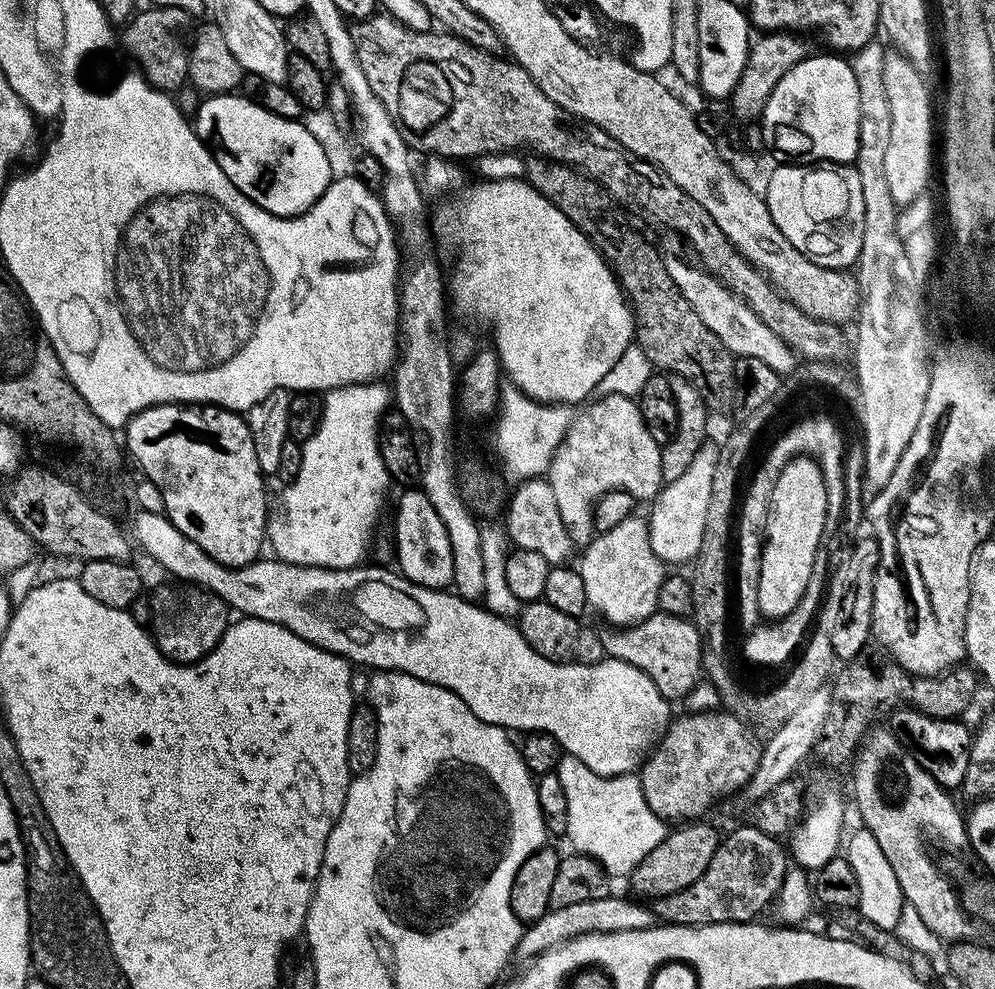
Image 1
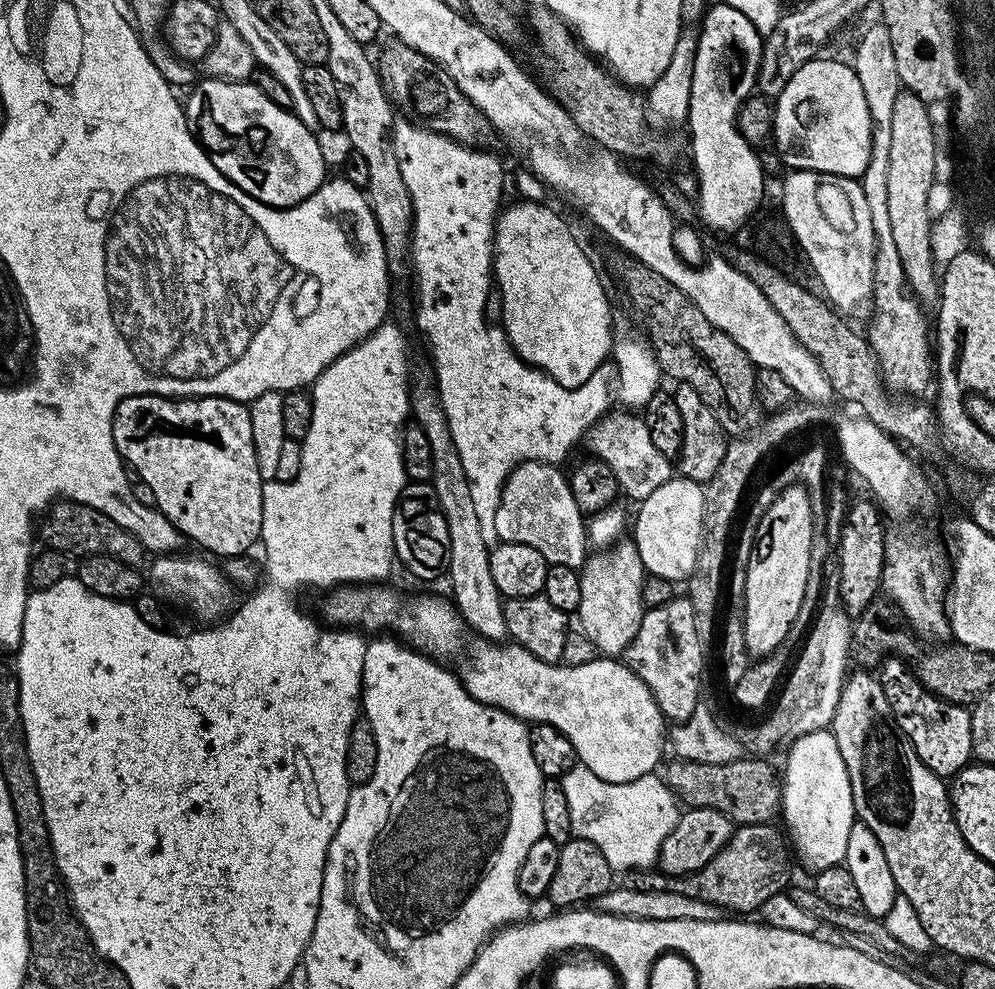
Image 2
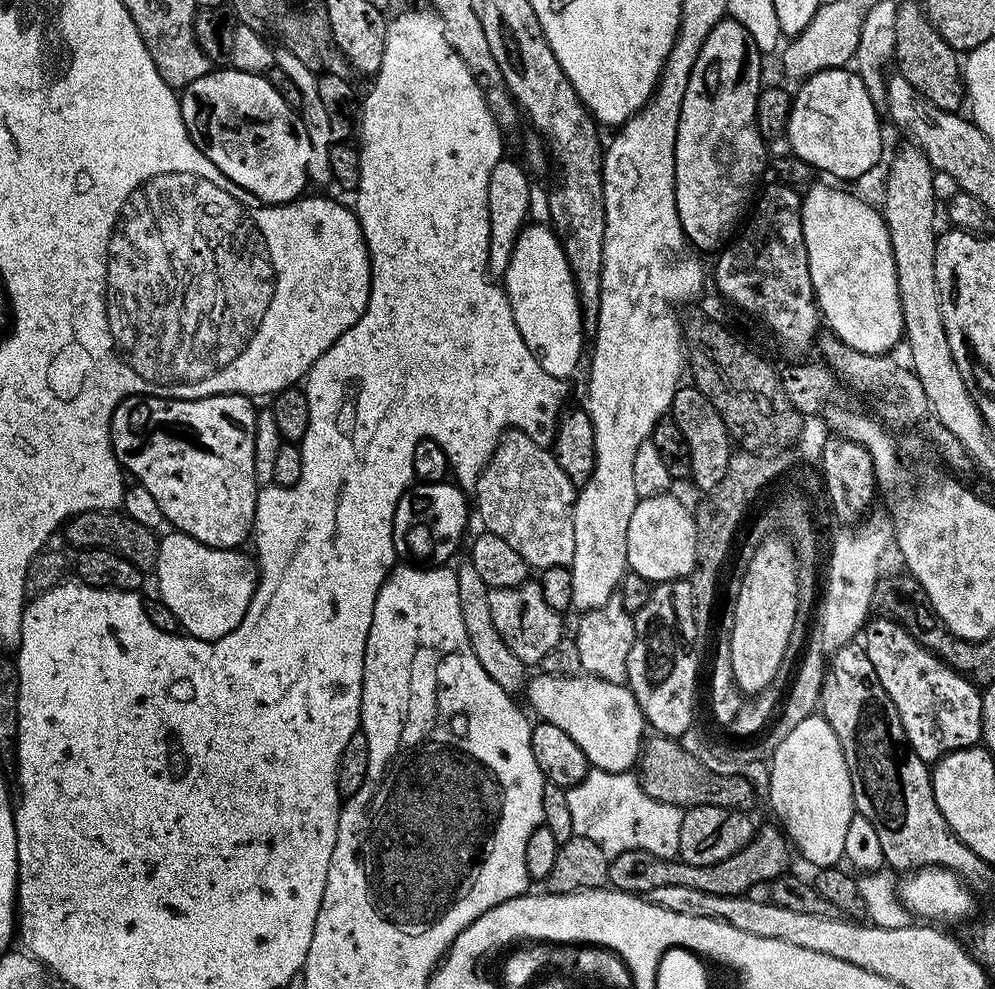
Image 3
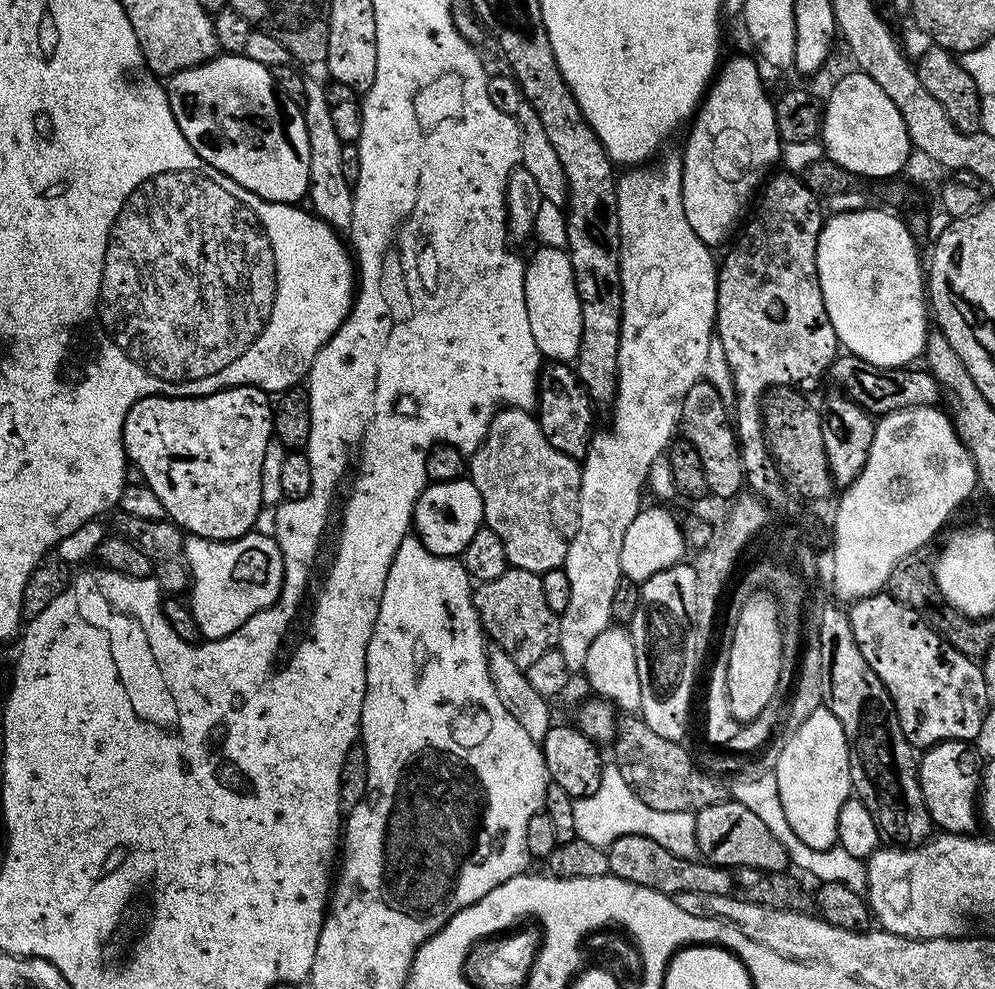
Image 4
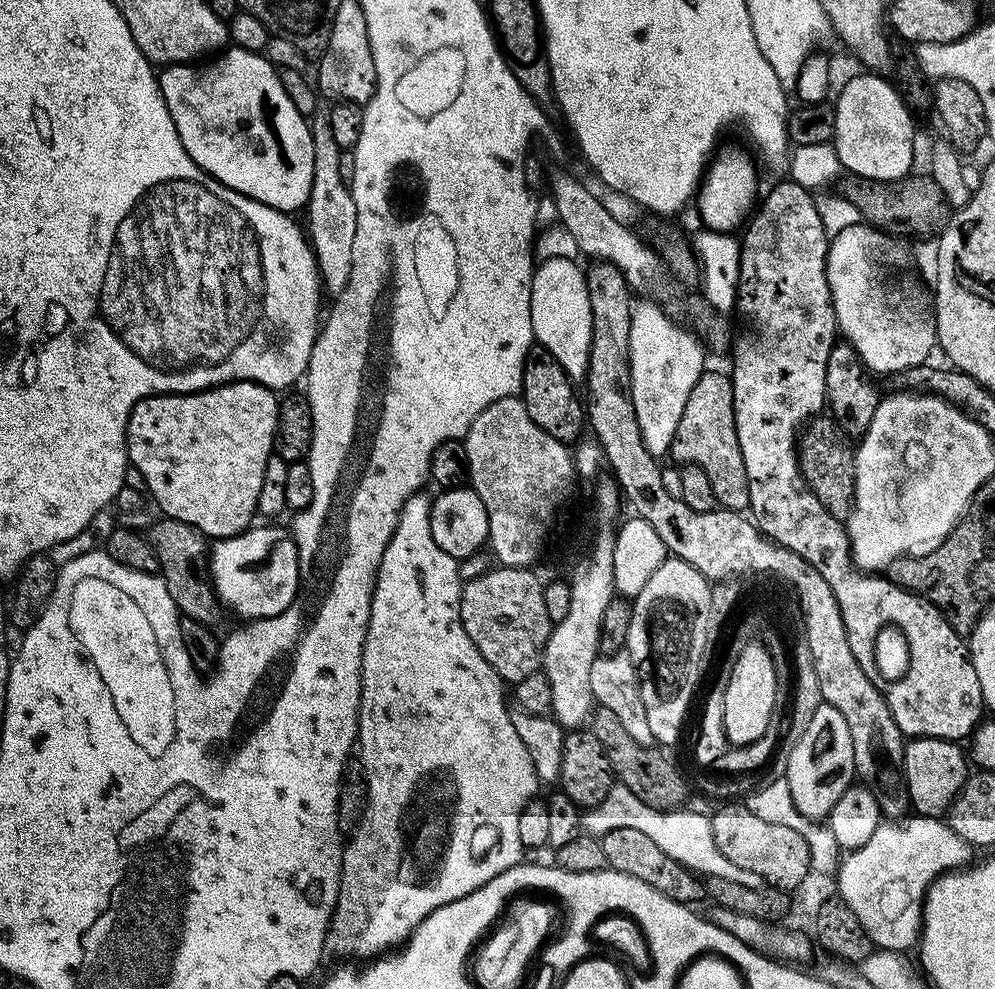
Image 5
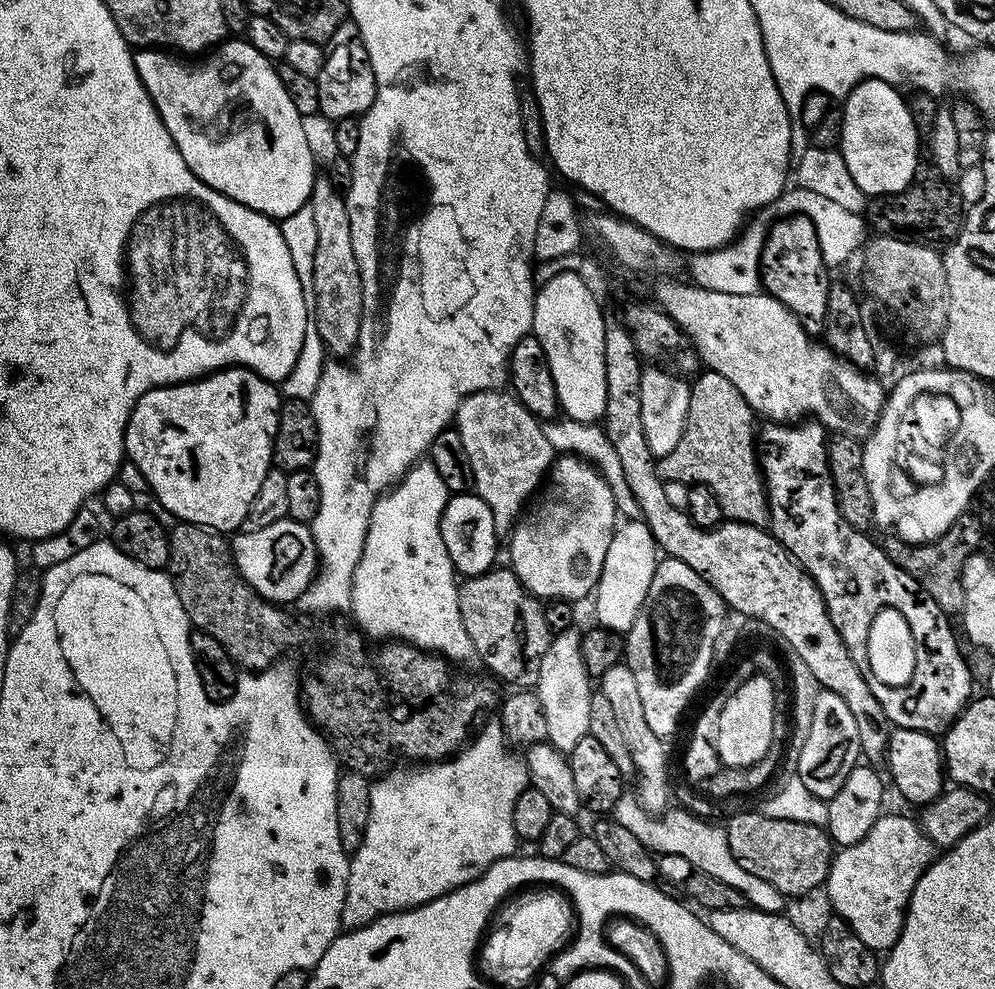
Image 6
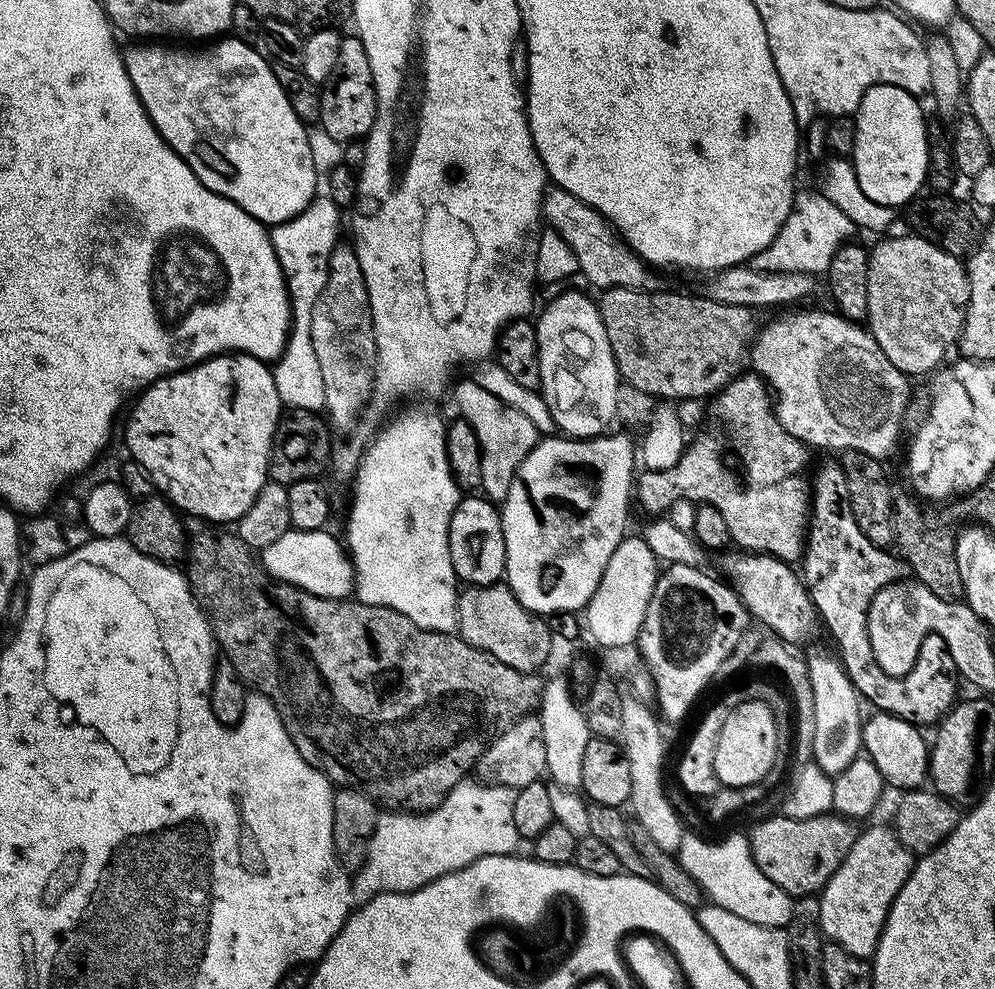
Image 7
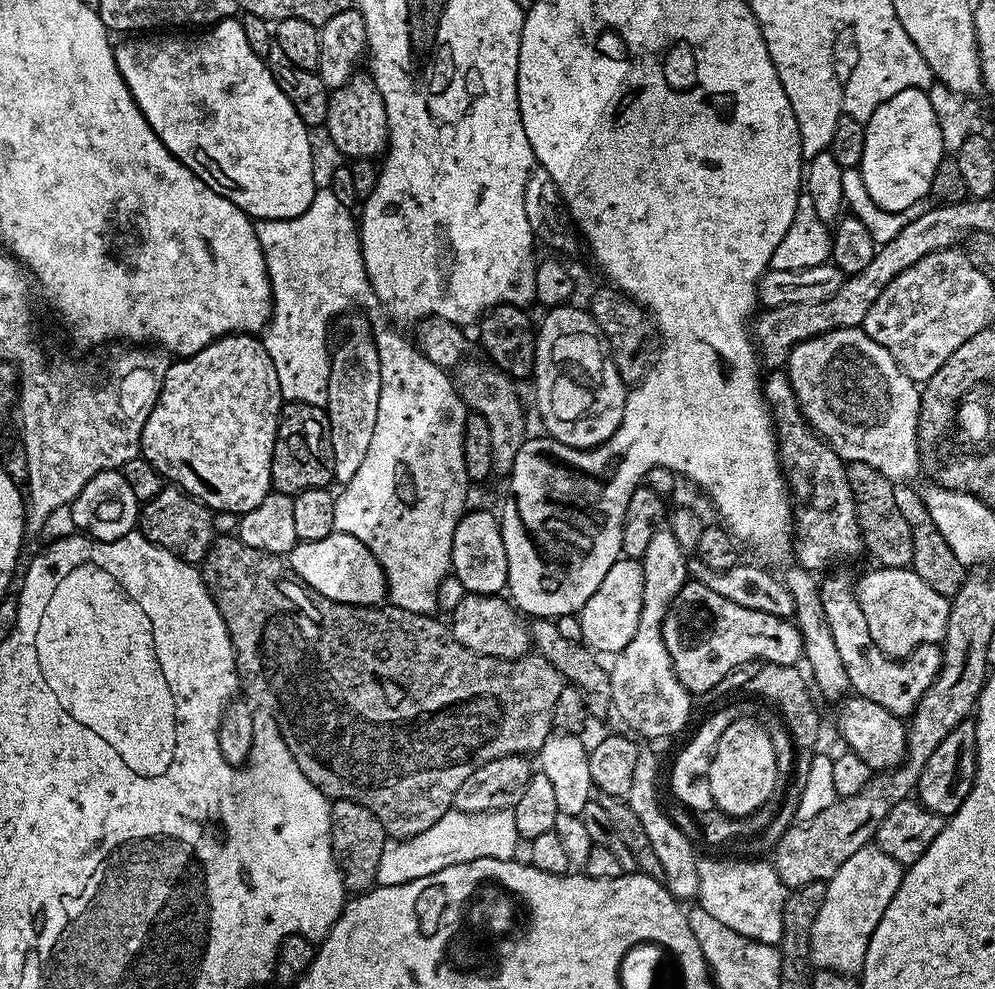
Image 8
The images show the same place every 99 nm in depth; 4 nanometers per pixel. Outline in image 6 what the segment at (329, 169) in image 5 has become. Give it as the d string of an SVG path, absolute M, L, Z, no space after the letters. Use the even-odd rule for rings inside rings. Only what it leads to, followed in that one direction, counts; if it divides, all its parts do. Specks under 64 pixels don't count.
M318 178L312 184L312 199L310 201L310 207L314 214L314 231L318 233L318 246L314 250L314 270L312 271L312 286L310 289L311 295L316 295L316 304L314 300L314 327L316 333L320 335L321 345L325 349L328 348L333 352L333 357L336 358L348 358L356 350L356 343L358 342L358 330L360 329L360 323L362 322L362 274L360 273L360 267L358 266L358 258L354 258L354 238L350 238L350 214L348 213L348 206L343 195L340 195L338 190L334 190L329 180L326 178Z

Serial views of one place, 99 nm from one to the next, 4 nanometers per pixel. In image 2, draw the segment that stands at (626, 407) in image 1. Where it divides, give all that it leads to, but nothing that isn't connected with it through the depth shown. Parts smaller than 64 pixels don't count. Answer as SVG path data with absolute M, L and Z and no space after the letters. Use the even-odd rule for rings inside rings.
M628 410L609 411L600 417L586 433L586 445L595 459L608 464L616 475L617 485L634 502L641 502L674 476L674 464L669 457L662 454L650 439L650 430L639 415Z

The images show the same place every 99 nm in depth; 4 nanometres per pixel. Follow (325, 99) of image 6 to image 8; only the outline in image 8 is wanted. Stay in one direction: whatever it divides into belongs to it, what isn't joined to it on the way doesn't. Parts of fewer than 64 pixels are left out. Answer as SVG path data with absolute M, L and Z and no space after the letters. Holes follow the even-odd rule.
M353 74L343 88L330 92L324 128L332 139L333 146L342 155L348 156L349 161L380 158L385 155L388 147L386 102L382 102L382 94L378 94L378 86L372 81L371 75Z

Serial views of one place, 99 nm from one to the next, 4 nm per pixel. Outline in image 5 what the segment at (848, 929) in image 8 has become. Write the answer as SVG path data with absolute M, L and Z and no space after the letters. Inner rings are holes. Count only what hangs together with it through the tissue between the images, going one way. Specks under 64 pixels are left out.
M912 814L899 822L881 822L874 834L870 834L870 842L866 842L866 846L851 849L839 861L834 872L836 890L839 899L843 900L846 906L850 906L854 918L858 918L865 937L871 940L877 949L904 954L909 951L907 948L915 949L920 939L924 893L944 873L965 867L973 859L972 852L973 845L958 838L958 834L954 834L943 819L935 816Z

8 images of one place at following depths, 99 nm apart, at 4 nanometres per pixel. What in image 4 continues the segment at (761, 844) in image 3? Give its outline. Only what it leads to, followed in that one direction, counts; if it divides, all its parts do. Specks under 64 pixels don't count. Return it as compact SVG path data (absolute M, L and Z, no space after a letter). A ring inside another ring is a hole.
M622 834L613 844L608 845L608 870L611 875L622 878L631 884L662 892L665 896L675 896L686 890L698 890L698 894L733 895L733 873L716 864L701 862L699 859L678 858L678 854L670 854L666 846L658 846L654 838L646 838L642 834Z

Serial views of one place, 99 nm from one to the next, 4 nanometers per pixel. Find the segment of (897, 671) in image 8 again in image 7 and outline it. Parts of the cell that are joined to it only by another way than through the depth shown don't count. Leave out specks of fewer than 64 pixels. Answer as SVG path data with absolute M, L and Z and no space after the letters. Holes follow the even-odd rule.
M839 459L828 460L816 472L816 481L813 479L810 484L810 527L806 532L804 541L804 554L802 565L802 579L808 590L808 596L812 605L816 608L819 619L828 627L832 640L836 643L835 651L842 663L845 673L849 676L850 682L865 701L873 705L873 709L881 712L888 712L891 716L902 718L906 722L917 726L924 724L939 725L944 715L950 711L953 704L957 703L956 680L958 673L954 658L950 658L946 642L933 632L924 639L918 650L918 658L912 663L912 668L904 676L891 676L878 666L874 658L874 650L868 645L868 611L870 602L878 590L886 586L903 581L909 575L910 569L899 555L893 554L888 548L879 548L858 530L858 522L854 522L854 510L848 493L848 483L844 469L840 467Z

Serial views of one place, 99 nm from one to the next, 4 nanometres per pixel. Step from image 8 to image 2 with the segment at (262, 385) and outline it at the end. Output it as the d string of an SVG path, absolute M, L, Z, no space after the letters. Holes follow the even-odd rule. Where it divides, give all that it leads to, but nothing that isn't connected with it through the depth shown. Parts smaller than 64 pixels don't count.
M128 396L116 407L116 413L112 419L112 442L115 451L120 451L120 456L137 472L139 479L150 490L154 490L156 507L170 523L180 531L181 537L193 540L201 544L208 552L213 552L219 558L230 556L242 556L249 550L248 547L259 541L262 530L262 490L265 481L260 479L258 470L258 458L254 454L254 434L250 434L249 405L239 400L227 400L225 396L201 396L199 398L169 398L167 396Z

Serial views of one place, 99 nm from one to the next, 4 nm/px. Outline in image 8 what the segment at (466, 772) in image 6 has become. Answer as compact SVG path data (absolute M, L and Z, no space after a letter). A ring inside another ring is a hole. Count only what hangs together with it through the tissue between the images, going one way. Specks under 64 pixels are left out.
M503 808L493 812L457 812L450 810L430 830L414 834L405 840L392 840L385 843L382 859L378 861L376 884L398 886L414 882L414 878L426 878L426 874L438 874L446 866L458 866L462 862L474 862L478 858L498 858L510 860L515 844L520 840L514 826L514 814Z

